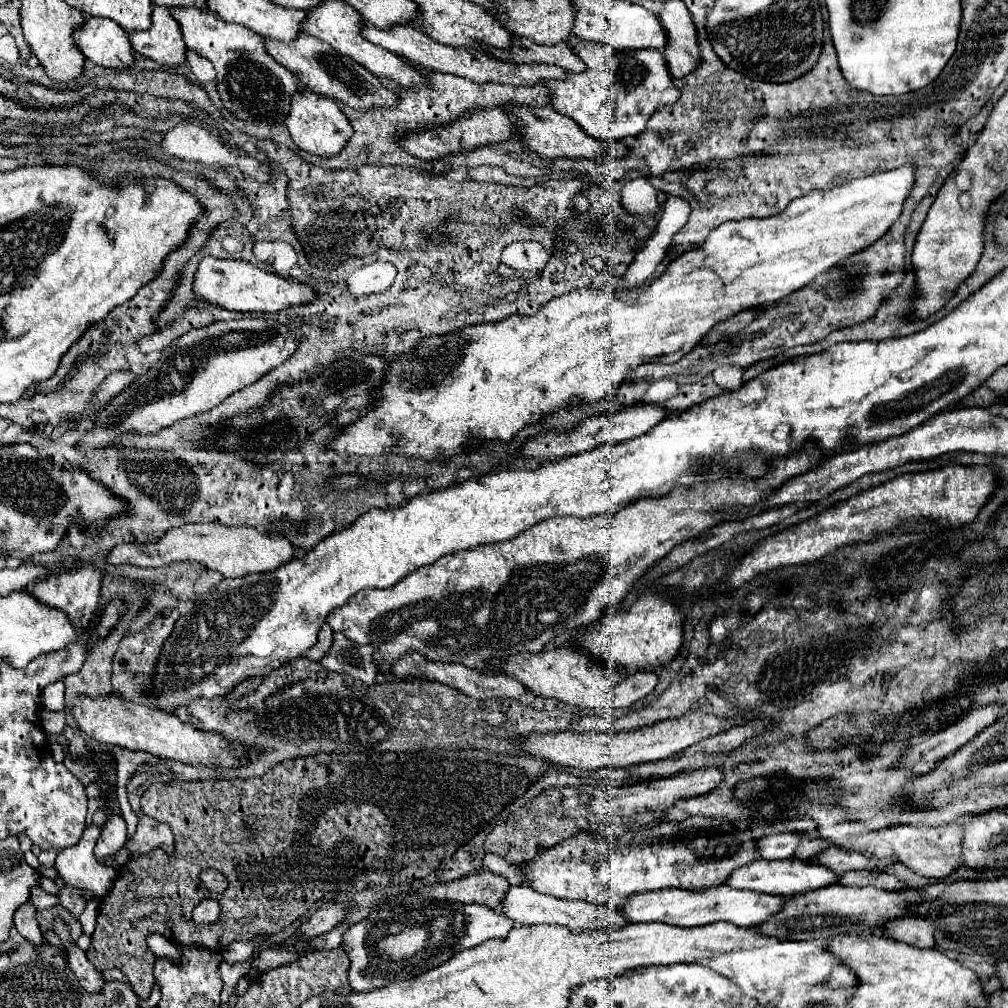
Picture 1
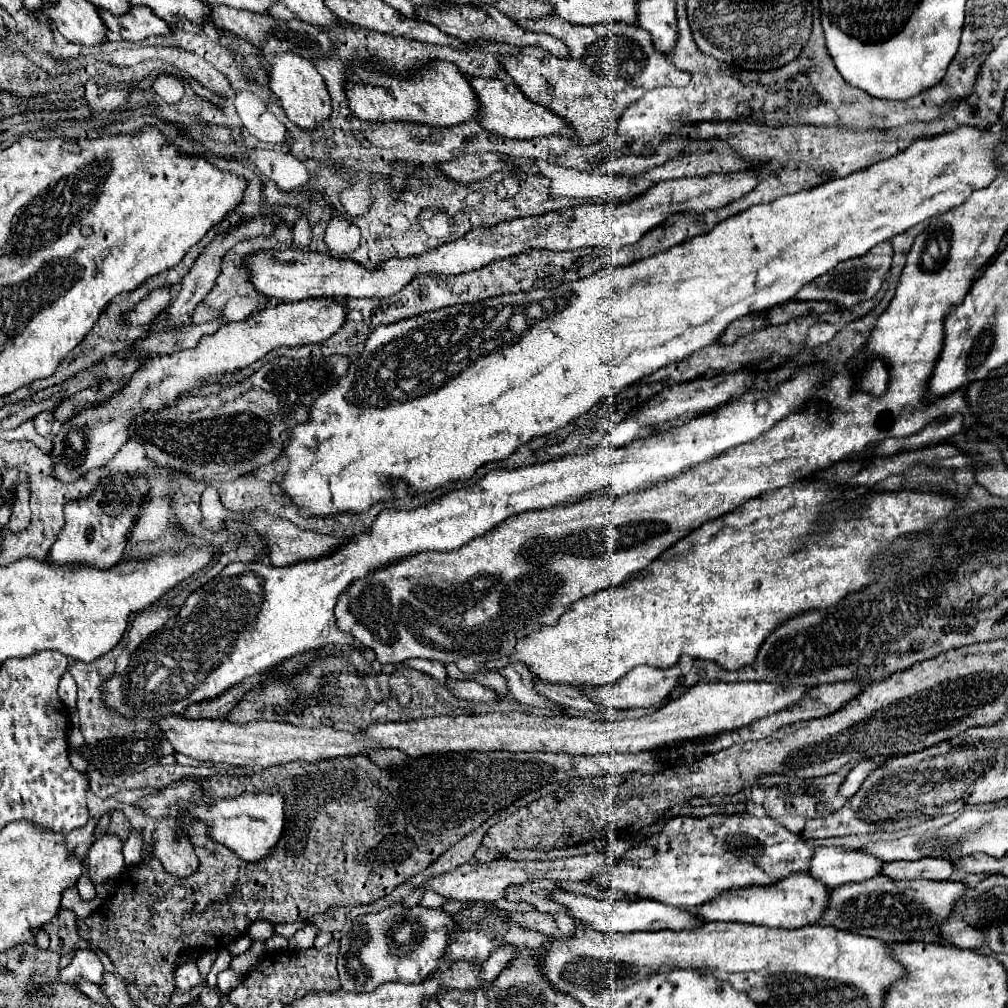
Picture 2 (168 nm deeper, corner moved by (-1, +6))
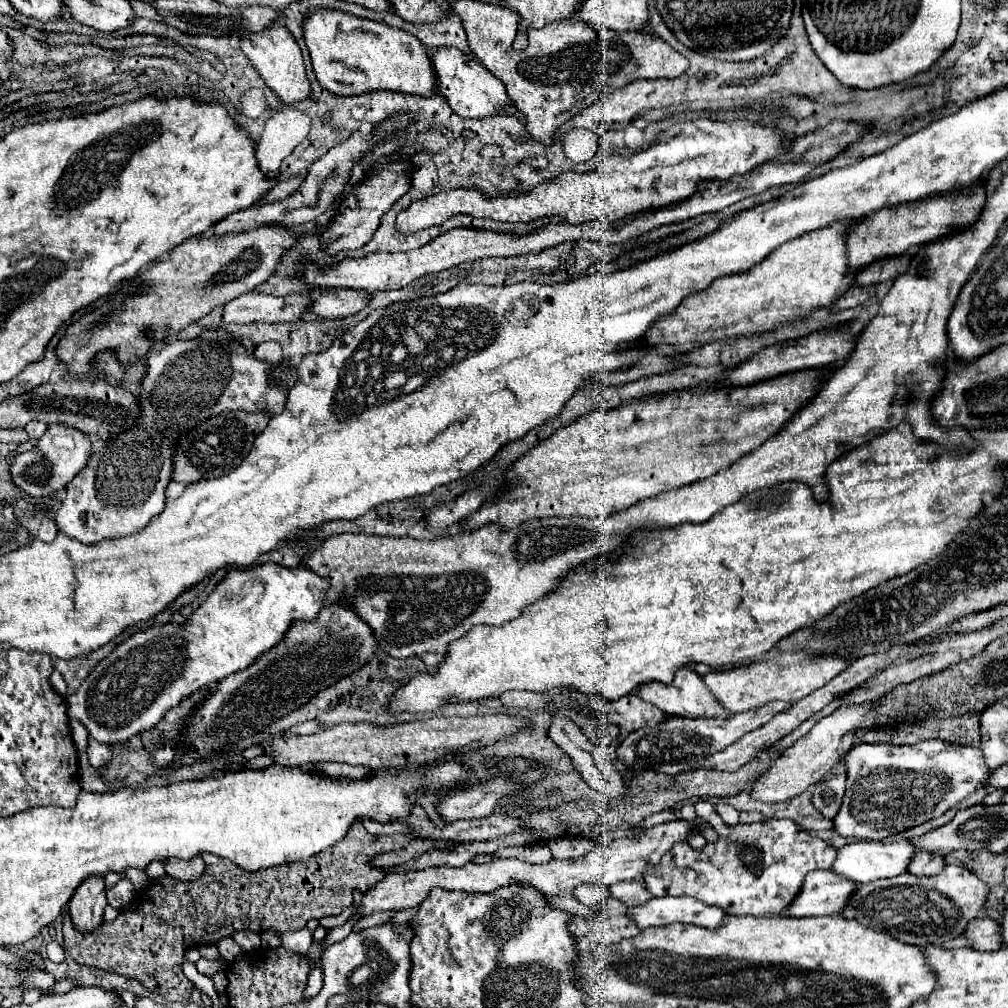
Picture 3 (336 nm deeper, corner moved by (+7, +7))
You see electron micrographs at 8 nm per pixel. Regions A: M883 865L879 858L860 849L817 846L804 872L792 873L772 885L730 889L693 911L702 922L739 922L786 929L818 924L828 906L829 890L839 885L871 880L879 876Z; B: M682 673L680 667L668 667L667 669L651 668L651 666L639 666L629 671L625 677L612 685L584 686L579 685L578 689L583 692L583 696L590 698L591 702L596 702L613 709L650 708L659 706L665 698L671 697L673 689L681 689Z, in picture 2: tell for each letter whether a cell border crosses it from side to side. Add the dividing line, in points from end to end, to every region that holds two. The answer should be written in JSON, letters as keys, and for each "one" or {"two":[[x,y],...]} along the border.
{"A":{"two":[[804,871],[818,879],[828,890]]},"B":"one"}

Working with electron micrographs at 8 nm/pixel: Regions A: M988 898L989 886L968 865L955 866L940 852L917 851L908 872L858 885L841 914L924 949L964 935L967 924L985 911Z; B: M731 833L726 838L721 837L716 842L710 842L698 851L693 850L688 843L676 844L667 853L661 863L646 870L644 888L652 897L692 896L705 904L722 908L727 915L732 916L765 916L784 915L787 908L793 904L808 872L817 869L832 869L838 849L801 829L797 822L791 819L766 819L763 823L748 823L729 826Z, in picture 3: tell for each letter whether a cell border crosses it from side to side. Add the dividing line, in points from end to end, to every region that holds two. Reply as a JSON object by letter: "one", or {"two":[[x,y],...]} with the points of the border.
{"A":{"two":[[947,861],[939,873],[932,875],[915,875],[907,872]]},"B":"one"}

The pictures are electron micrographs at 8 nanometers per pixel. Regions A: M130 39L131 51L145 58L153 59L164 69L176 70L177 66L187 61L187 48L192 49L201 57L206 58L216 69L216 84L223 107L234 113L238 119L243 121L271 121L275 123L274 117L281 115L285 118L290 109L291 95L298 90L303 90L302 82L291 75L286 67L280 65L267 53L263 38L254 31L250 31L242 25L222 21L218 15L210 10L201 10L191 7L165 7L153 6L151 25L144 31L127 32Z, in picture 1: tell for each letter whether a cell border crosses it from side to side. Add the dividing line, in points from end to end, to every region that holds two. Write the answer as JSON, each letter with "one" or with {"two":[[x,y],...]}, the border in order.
{"A":{"two":[[169,8],[168,12],[176,22],[186,48]]}}

